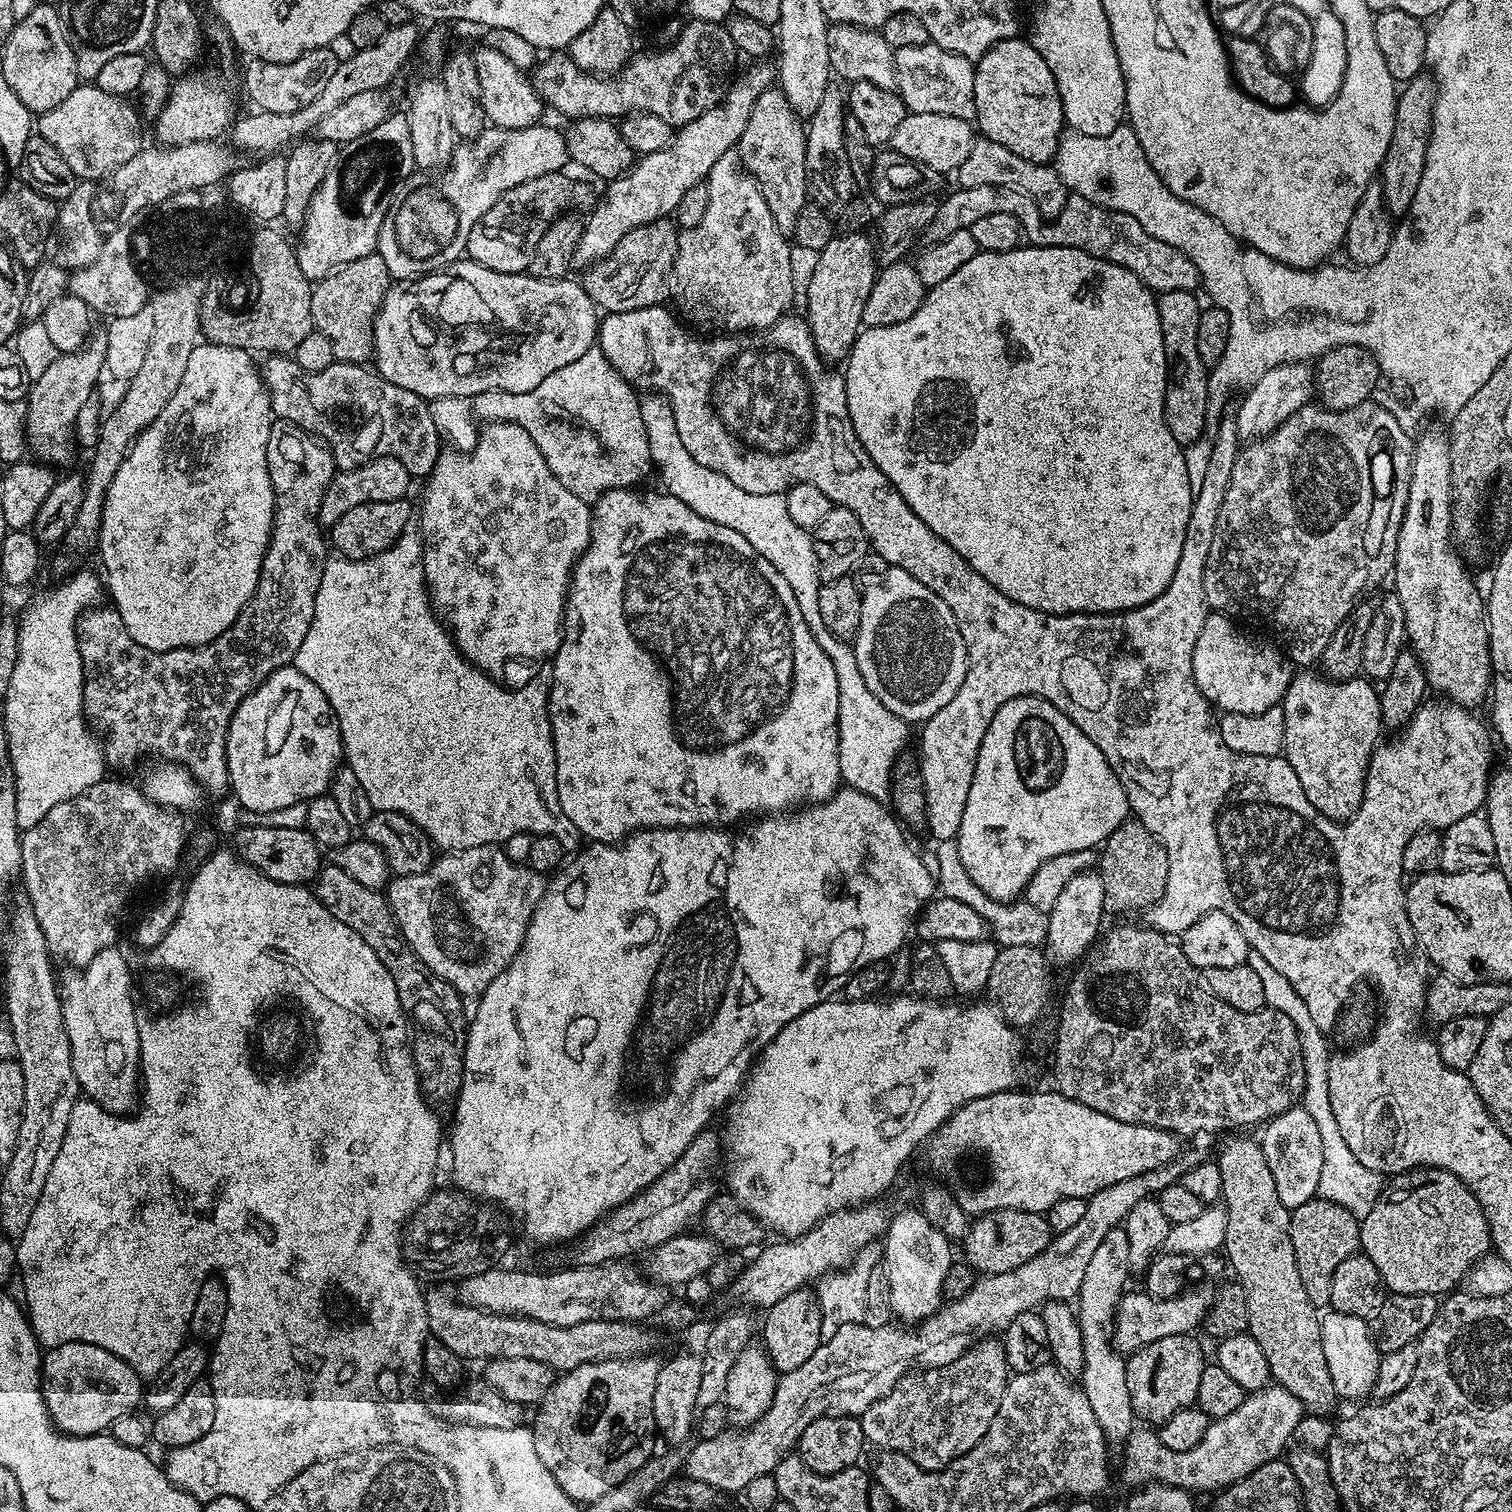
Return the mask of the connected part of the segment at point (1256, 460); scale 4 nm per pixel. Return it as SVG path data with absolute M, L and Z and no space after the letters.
M1309 402L1299 408L1290 418L1286 418L1272 433L1247 446L1241 447L1236 454L1234 470L1230 470L1230 478L1226 486L1226 498L1222 498L1222 510L1218 510L1218 518L1214 526L1214 538L1210 542L1210 558L1206 558L1204 571L1204 601L1212 612L1222 612L1226 616L1240 618L1243 612L1249 612L1256 620L1269 624L1282 639L1288 643L1286 655L1293 665L1312 666L1319 661L1330 642L1331 635L1347 616L1355 610L1360 596L1367 590L1368 584L1376 584L1389 575L1388 560L1377 559L1365 541L1365 531L1373 523L1372 507L1376 504L1376 492L1372 489L1372 443L1382 433L1383 426L1391 425L1396 419L1391 411L1380 404L1365 402L1358 406L1350 406L1350 410L1330 411L1316 402Z

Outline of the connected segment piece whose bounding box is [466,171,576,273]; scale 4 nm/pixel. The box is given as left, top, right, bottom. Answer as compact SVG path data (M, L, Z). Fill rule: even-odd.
M563 171L542 174L539 180L522 182L522 186L514 186L514 190L506 190L498 202L470 230L467 259L478 262L490 270L499 272L527 273L530 266L530 254L534 254L534 246L542 239L542 234L551 224L565 215L576 196L576 188L572 180L564 176Z

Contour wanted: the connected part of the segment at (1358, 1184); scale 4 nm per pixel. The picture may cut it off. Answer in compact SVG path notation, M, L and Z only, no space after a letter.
M1249 951L1247 964L1258 973L1258 978L1262 982L1262 991L1264 993L1264 1003L1267 1007L1278 1010L1278 1014L1286 1014L1290 1018L1294 1030L1298 1030L1298 1042L1302 1046L1302 1062L1304 1063L1304 1094L1302 1097L1302 1106L1310 1118L1314 1118L1314 1123L1318 1125L1318 1135L1322 1138L1322 1170L1318 1174L1318 1186L1316 1195L1321 1200L1338 1202L1338 1206L1346 1206L1350 1214L1357 1218L1363 1218L1370 1214L1378 1194L1384 1188L1385 1177L1379 1172L1370 1170L1370 1166L1362 1166L1358 1158L1354 1158L1354 1150L1346 1146L1346 1138L1342 1138L1342 1130L1338 1130L1338 1122L1334 1119L1334 1106L1330 1106L1330 1074L1332 1060L1328 1056L1329 1037L1314 1022L1314 1017L1310 1014L1310 1009L1306 1007L1306 1002L1298 995L1298 990L1294 990L1291 982L1262 954Z

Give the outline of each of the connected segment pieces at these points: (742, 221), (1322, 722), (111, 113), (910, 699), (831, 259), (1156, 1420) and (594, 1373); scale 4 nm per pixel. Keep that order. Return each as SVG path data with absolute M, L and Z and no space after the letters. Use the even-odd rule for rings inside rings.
M739 151L722 154L722 158L714 162L714 170L710 170L706 183L709 190L706 214L699 224L683 229L676 238L671 299L676 300L680 307L679 315L685 321L713 324L718 328L716 330L728 334L757 333L772 328L774 322L778 322L791 309L788 307L796 296L789 241L778 230L774 214L770 214L770 206L766 206L766 198L762 198L762 190L757 186L756 179L740 165Z
M1300 670L1293 675L1290 686L1286 690L1282 701L1284 709L1284 717L1286 718L1286 730L1284 731L1284 747L1282 755L1284 759L1290 762L1290 766L1294 766L1294 774L1298 774L1298 782L1302 782L1302 790L1306 794L1306 798L1310 798L1310 806L1314 806L1314 810L1318 810L1326 818L1337 822L1347 822L1358 810L1358 806L1362 806L1362 798L1364 797L1364 787L1366 786L1366 778L1368 777L1368 763L1373 752L1376 751L1381 743L1382 725L1380 720L1380 693L1377 685L1368 678L1357 678L1355 680L1330 680L1327 676L1316 670Z
M80 82L74 90L70 90L69 96L60 105L54 106L54 110L39 113L35 117L34 128L42 138L46 138L46 142L50 142L50 146L54 146L54 150L58 150L58 154L62 154L66 166L70 166L77 181L100 182L105 176L118 170L118 166L130 162L130 158L134 158L142 151L142 143L140 144L142 117L137 105L128 103L132 102L123 96L106 94L106 90L99 88L95 82Z
M889 567L879 579L862 592L862 622L858 622L858 634L854 641L858 670L862 670L862 678L866 686L870 686L874 698L886 706L898 718L909 725L919 725L929 720L954 694L958 694L958 686L966 678L968 655L966 642L962 642L962 634L958 630L958 622L954 614L950 614L950 606L934 594L934 590L926 590L918 578L906 574L906 570Z
M863 232L833 235L828 245L815 253L816 265L808 276L808 329L825 365L847 361L862 331L862 309L878 271L878 248Z
M1191 1335L1170 1336L1152 1341L1131 1353L1126 1360L1126 1386L1130 1390L1130 1402L1133 1413L1144 1420L1149 1420L1152 1426L1159 1426L1169 1420L1178 1410L1193 1407L1197 1403L1198 1384L1206 1365L1206 1358L1200 1353L1198 1345L1192 1341Z
M641 1354L621 1360L599 1360L557 1375L544 1399L535 1409L536 1421L530 1424L534 1434L534 1450L542 1458L542 1466L554 1474L554 1482L571 1500L581 1506L594 1503L602 1494L629 1479L654 1455L652 1443L658 1440L654 1418L654 1386L661 1365L655 1355Z

